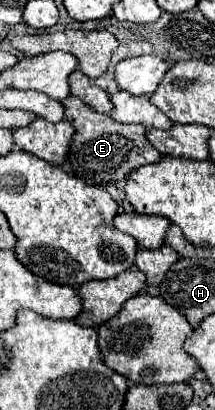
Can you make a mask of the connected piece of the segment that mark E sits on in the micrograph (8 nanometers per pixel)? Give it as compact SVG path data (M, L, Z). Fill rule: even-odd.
M70 95L62 101L66 107L66 119L76 127L74 143L70 149L68 165L72 167L72 173L80 179L86 179L88 183L106 187L108 183L120 183L128 177L128 173L140 165L156 163L162 159L160 151L152 147L152 143L146 139L146 127L140 123L124 125L114 121L110 115L100 113L86 105L82 99Z

